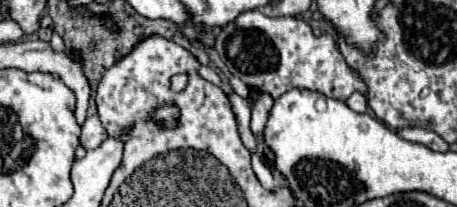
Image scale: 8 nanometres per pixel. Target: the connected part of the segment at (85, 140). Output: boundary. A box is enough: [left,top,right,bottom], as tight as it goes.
[80,115,108,149]

